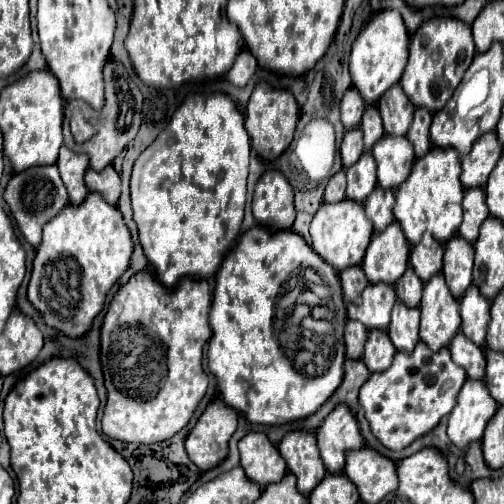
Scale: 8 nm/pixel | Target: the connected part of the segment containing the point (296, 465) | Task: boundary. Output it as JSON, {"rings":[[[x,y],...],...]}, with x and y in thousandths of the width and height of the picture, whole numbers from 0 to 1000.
{"rings":[[[579,853],[563,861],[552,893],[556,905],[563,905],[571,933],[591,948],[595,976],[611,984],[647,940],[623,861],[607,853]]]}

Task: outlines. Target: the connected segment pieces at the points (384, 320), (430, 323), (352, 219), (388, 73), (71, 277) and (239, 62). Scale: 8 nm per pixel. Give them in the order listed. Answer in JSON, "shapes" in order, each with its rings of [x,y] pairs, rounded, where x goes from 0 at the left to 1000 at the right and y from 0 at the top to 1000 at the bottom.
{"shapes":[[[[730,563],[714,599],[690,603],[690,631],[718,639],[726,651],[766,655],[774,643],[774,619],[786,599],[786,575],[778,563]]],[[[877,544],[857,548],[837,579],[833,671],[857,694],[889,687],[889,675],[913,655],[909,599],[893,583]]],[[[687,393],[667,405],[643,401],[615,440],[615,468],[619,468],[623,500],[643,520],[651,520],[667,540],[675,540],[690,528],[706,528],[718,520],[738,468],[738,440],[722,429],[718,405],[706,405],[702,397]]],[[[790,20],[750,24],[718,56],[694,103],[694,151],[698,151],[698,171],[710,175],[710,183],[722,190],[730,206],[746,206],[746,198],[778,167],[794,159],[810,119],[810,87],[813,87],[813,71]]],[[[179,381],[159,409],[135,405],[135,413],[119,421],[119,429],[107,429],[87,448],[87,472],[71,496],[71,512],[63,524],[56,595],[71,615],[79,615],[99,651],[119,655],[139,671],[159,671],[175,659],[183,635],[198,623],[214,575],[254,532],[258,508],[262,508],[262,472],[246,444],[242,421],[230,409],[214,405],[194,381]]],[[[480,99],[468,111],[468,119],[464,119],[464,127],[460,127],[456,143],[452,143],[452,159],[464,171],[488,171],[504,143],[508,143],[508,115],[492,99]]]]}

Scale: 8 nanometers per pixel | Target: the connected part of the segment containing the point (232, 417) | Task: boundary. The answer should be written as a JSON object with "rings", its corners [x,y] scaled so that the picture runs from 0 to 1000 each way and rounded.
{"rings":[[[425,794],[409,806],[369,869],[369,897],[397,933],[417,933],[452,901],[452,873],[468,853],[468,813]]]}

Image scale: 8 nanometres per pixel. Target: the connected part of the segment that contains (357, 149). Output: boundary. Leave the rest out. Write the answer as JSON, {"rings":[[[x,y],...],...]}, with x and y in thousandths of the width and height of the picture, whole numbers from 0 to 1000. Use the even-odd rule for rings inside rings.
{"rings":[[[714,254],[687,258],[687,266],[679,274],[679,286],[675,286],[675,310],[679,310],[683,333],[698,329],[714,313],[718,298],[722,298],[722,286],[718,286],[718,262],[714,262]]]}

